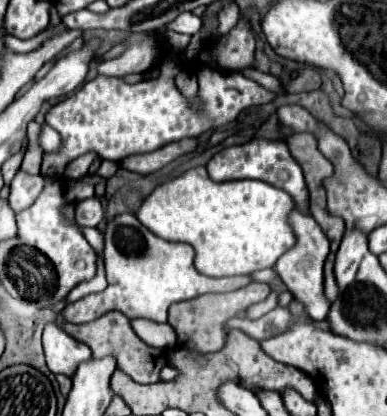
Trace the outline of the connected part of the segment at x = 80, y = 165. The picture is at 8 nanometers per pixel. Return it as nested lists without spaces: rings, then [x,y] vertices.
[[[85,154],[85,156],[81,156],[81,158],[75,158],[71,164],[67,164],[65,176],[71,178],[71,180],[77,180],[77,178],[87,176],[89,166],[91,166],[91,162],[93,162],[95,158],[97,158],[97,154]]]

